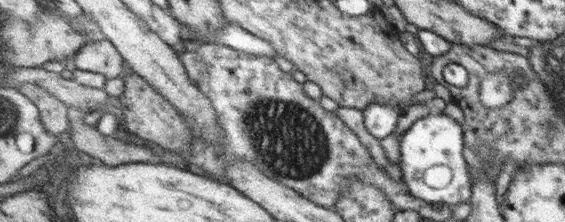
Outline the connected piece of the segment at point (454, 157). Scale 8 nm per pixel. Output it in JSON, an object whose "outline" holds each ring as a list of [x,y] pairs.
{"outline":[[[432,110],[428,117],[423,116],[411,123],[400,145],[403,180],[408,184],[410,193],[431,204],[471,204],[473,176],[465,160],[464,146],[463,124],[449,118],[447,114]]]}

